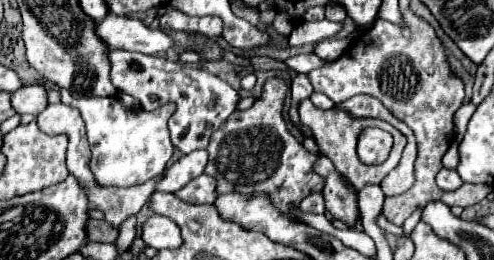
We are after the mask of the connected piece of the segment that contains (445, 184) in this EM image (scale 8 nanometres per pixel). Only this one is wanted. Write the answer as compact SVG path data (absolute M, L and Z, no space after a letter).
M443 167L437 174L436 184L443 190L457 190L463 182L461 182L461 176L457 174L457 170Z

